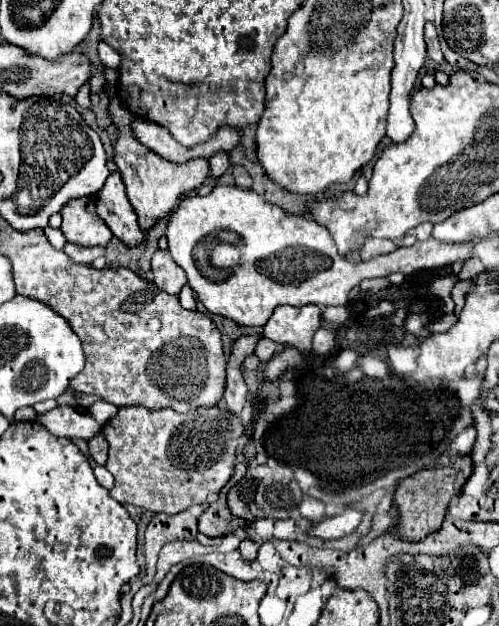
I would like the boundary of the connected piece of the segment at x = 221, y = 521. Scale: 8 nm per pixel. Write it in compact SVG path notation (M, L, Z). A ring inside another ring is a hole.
M224 492L220 494L218 500L214 500L208 510L198 518L198 530L206 536L224 536L234 532L238 526L242 526L244 520L232 516L226 504Z

